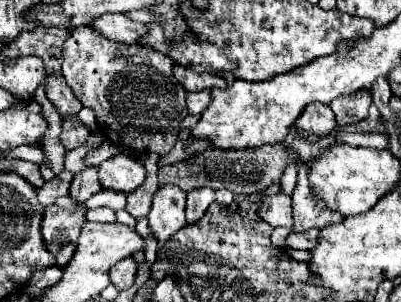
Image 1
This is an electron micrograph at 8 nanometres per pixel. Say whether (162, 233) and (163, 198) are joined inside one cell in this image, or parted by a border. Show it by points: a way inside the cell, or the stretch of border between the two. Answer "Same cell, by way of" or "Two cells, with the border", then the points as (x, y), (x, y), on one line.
Same cell, by way of (157, 227)

